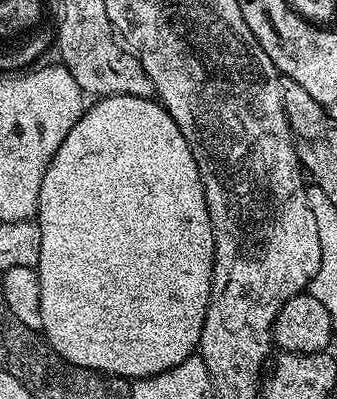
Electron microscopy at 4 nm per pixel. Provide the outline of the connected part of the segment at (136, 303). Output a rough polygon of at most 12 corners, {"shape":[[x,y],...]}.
{"shape":[[96,99],[41,182],[41,331],[156,376],[215,228],[158,99]]}

